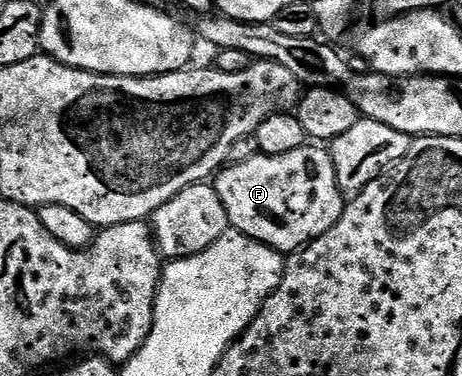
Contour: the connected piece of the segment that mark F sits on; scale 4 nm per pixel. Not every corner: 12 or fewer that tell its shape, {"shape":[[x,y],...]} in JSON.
{"shape":[[328,148],[226,164],[234,230],[282,255],[343,215]]}

